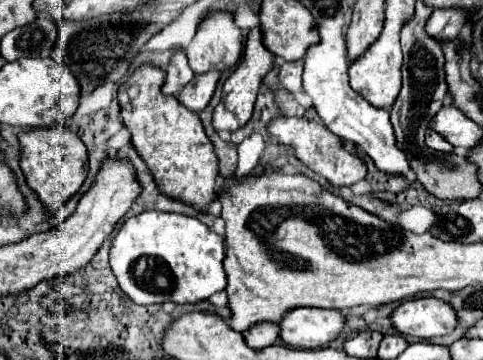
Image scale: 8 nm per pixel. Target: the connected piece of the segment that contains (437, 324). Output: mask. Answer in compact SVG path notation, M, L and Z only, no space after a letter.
M434 297L404 301L388 319L400 335L412 335L418 339L446 335L456 327L456 313L452 307Z

